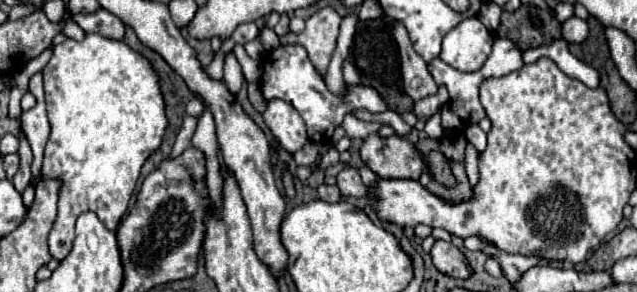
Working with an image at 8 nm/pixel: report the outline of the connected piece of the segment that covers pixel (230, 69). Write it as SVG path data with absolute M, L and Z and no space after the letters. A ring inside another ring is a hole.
M227 55L225 57L225 79L223 83L227 85L227 89L237 95L241 85L243 85L243 75L241 75L241 65L237 63L235 55Z

